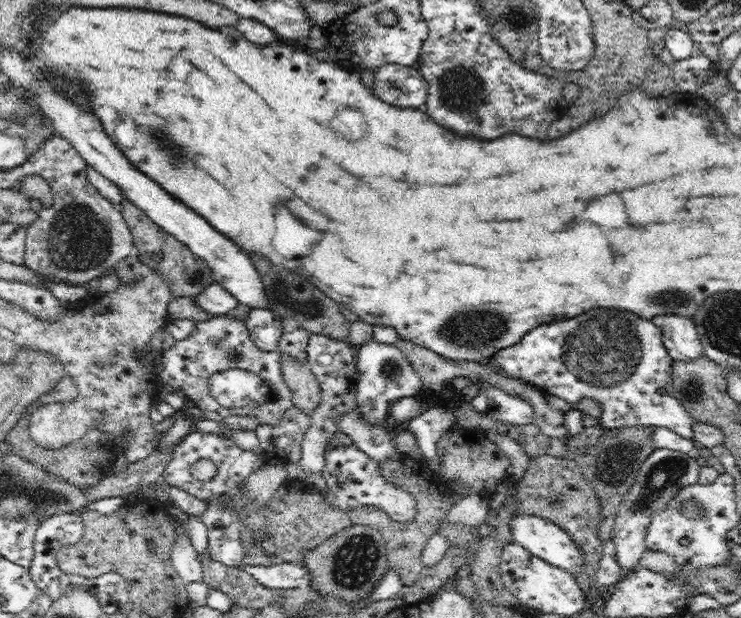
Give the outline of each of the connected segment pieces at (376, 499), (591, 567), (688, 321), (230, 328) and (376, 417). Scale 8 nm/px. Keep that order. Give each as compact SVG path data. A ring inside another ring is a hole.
M356 445L326 446L322 476L327 483L324 499L334 507L348 512L351 508L370 505L386 511L395 521L410 522L417 515L415 498L402 488L397 488L380 474L379 463L362 452Z
M540 455L533 457L524 477L515 482L518 502L512 517L518 513L536 515L552 521L563 528L583 554L583 571L575 574L586 598L592 593L595 572L600 566L603 554L603 541L597 533L598 523L603 519L602 507L596 491L583 476L582 467L576 459Z
M678 314L654 316L651 319L662 334L668 356L676 360L694 360L703 354L703 345L691 317Z
M225 315L210 316L204 321L196 324L196 328L188 338L180 340L169 350L162 351L163 370L160 378L163 383L172 388L172 392L184 398L189 413L194 421L204 419L222 421L230 415L246 415L256 417L258 424L277 425L282 418L283 412L293 404L290 389L284 382L281 373L281 351L271 352L258 350L250 339L245 321L237 318L228 318ZM229 368L241 368L254 372L264 381L270 382L275 390L275 397L265 405L257 407L232 407L226 408L212 395L208 389L208 378L216 372L222 372Z
M375 339L357 348L355 359L360 378L356 390L358 411L362 417L378 425L389 416L391 404L402 397L414 396L423 391L423 384L412 363L395 344L382 344Z

